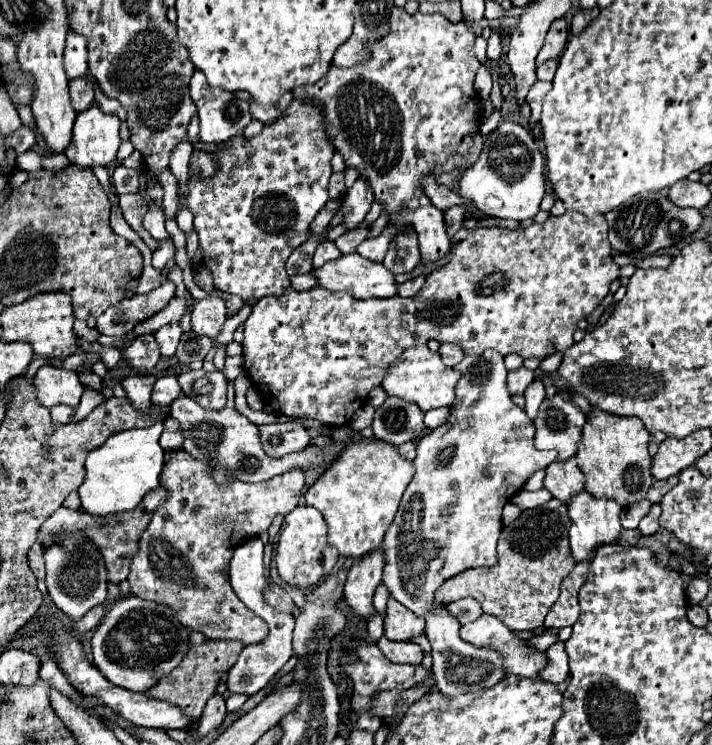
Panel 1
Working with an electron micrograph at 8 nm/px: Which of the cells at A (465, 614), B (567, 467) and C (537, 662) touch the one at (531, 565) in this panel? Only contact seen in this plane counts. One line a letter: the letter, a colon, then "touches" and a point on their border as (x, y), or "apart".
A: touches (465, 598)
B: touches (560, 501)
C: touches (499, 620)

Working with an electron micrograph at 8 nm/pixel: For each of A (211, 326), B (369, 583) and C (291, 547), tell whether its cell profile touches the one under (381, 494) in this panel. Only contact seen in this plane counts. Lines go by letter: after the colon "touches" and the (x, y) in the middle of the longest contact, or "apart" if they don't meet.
A: apart
B: touches (369, 553)
C: touches (327, 527)

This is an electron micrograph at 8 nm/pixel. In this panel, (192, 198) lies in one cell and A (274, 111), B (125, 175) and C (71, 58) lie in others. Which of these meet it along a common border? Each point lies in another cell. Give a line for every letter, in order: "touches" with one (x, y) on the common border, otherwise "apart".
A: touches (274, 119)
B: apart
C: apart

